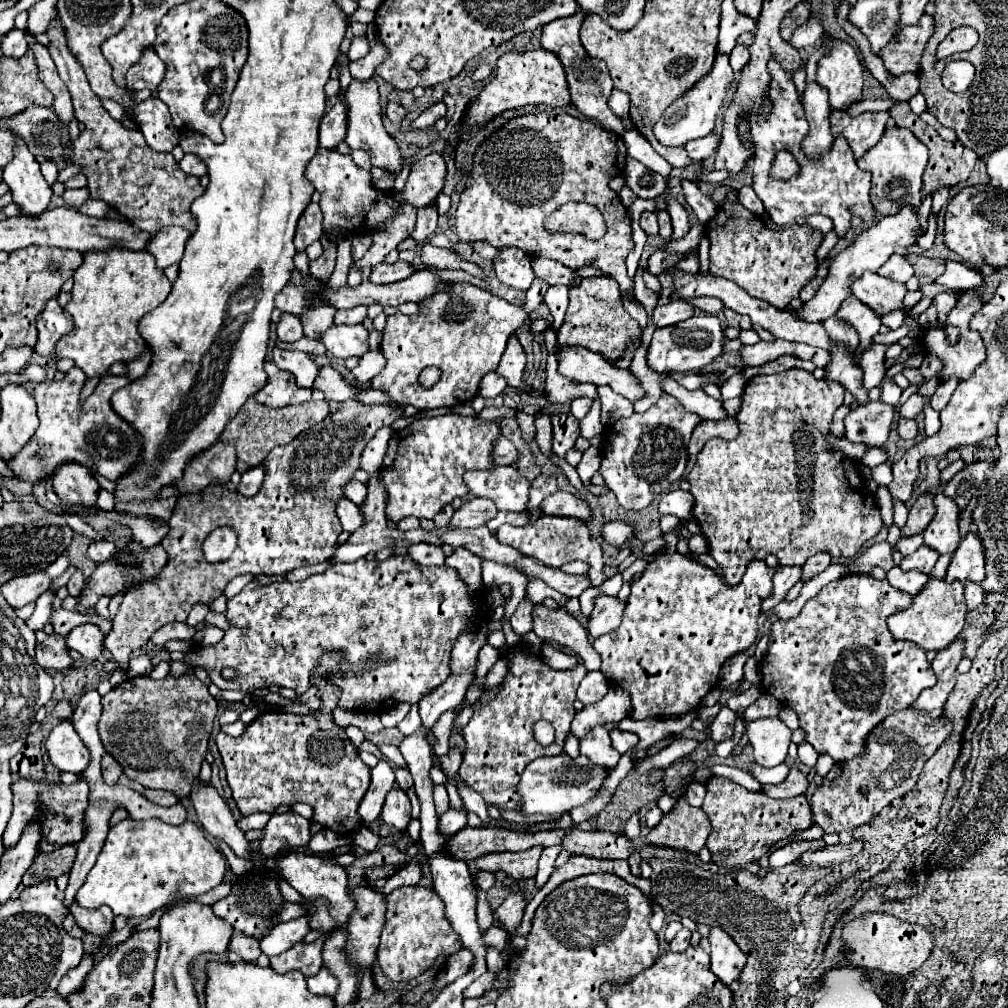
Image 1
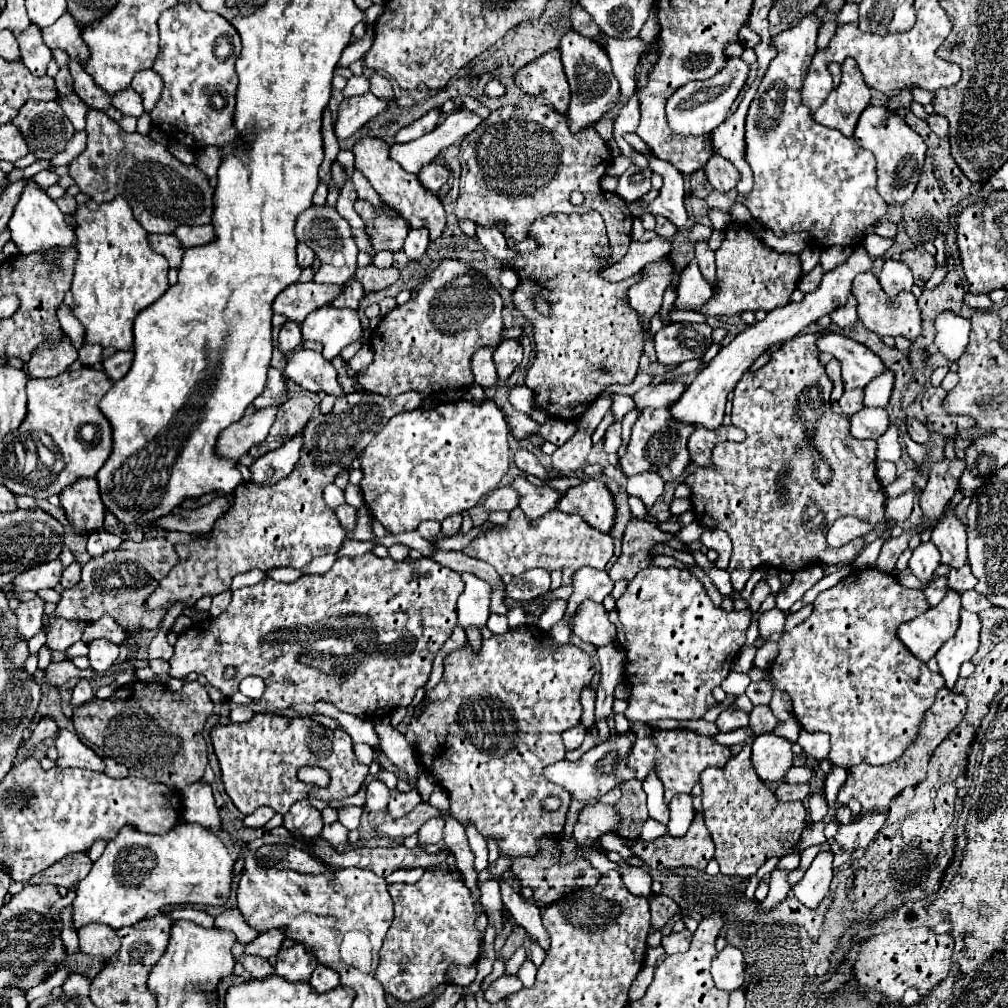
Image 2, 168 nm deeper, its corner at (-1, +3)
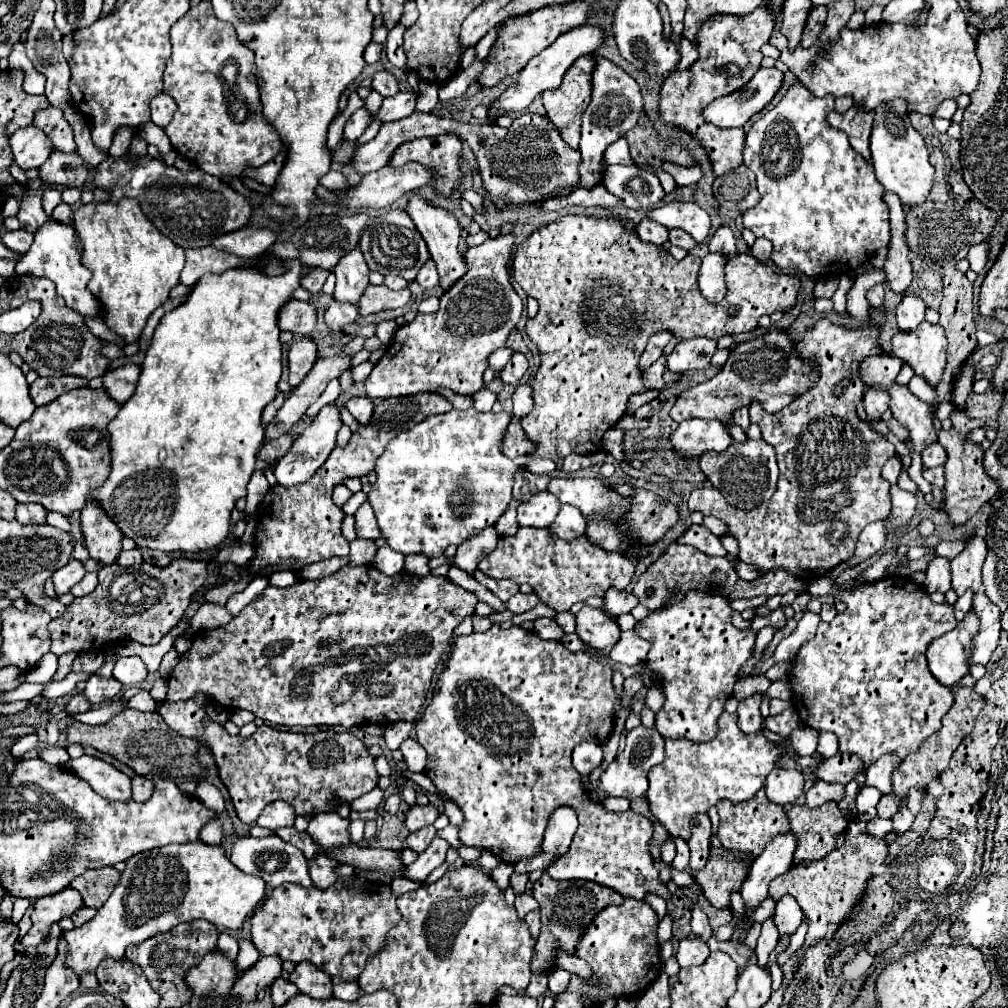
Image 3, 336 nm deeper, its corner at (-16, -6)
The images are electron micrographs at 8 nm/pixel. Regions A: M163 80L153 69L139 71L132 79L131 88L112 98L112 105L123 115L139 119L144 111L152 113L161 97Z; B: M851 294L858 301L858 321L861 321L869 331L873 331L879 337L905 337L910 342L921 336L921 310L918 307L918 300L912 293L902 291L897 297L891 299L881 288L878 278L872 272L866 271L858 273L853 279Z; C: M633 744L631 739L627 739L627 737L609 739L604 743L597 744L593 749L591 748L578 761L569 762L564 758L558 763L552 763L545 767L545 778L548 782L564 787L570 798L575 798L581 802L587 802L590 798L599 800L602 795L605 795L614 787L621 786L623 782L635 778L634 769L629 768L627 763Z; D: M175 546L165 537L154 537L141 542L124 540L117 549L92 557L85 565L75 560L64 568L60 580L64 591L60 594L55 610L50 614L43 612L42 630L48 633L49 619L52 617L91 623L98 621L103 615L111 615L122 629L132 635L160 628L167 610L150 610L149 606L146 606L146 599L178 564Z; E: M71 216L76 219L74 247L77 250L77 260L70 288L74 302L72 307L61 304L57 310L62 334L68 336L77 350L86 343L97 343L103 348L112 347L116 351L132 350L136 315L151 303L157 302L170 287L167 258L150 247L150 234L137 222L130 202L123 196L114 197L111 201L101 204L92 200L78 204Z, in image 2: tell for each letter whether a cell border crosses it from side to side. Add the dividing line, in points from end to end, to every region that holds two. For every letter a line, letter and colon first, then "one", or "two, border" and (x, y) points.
A: two, border (131, 87), (140, 97), (144, 110)
B: one
C: one
D: two, border (82, 565), (81, 575), (76, 585), (64, 589)
E: two, border (70, 307), (70, 312), (84, 329), (86, 342)

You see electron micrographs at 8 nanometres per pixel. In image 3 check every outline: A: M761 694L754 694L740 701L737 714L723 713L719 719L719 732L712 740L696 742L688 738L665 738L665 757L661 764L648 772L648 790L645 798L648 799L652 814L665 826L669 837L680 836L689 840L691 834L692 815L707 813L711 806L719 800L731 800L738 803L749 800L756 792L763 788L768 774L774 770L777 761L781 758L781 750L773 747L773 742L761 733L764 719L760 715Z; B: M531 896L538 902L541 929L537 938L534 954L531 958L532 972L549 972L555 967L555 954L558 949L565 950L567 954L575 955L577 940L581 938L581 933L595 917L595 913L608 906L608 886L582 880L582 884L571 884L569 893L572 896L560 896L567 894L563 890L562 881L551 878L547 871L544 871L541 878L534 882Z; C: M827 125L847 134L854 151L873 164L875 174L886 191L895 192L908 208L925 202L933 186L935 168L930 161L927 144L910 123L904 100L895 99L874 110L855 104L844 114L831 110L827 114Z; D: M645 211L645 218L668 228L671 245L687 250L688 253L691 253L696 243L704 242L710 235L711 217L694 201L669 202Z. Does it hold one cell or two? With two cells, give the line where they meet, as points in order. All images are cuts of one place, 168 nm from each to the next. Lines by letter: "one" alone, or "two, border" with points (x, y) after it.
A: two, border (737, 714), (738, 726), (743, 731), (747, 733), (760, 732)
B: one
C: two, border (873, 110), (872, 127), (868, 138), (870, 161)
D: two, border (668, 230), (673, 228), (683, 229), (696, 242)

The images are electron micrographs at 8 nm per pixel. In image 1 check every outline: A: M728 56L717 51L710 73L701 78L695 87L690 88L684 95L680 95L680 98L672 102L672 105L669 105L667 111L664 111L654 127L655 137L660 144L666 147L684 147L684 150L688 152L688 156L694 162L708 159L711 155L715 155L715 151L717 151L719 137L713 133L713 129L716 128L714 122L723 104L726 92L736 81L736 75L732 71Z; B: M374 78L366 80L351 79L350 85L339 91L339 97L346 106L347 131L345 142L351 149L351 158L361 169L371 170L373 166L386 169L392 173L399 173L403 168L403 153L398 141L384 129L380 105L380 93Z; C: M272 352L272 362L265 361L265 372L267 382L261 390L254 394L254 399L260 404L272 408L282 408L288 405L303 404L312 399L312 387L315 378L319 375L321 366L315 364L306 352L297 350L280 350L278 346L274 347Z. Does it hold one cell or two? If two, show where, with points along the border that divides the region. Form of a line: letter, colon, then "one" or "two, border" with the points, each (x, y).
A: two, border (712, 133), (692, 138), (684, 146)
B: two, border (351, 149), (362, 148), (373, 165)
C: two, border (273, 360), (278, 367), (286, 369), (295, 378), (295, 382), (298, 385), (311, 388)

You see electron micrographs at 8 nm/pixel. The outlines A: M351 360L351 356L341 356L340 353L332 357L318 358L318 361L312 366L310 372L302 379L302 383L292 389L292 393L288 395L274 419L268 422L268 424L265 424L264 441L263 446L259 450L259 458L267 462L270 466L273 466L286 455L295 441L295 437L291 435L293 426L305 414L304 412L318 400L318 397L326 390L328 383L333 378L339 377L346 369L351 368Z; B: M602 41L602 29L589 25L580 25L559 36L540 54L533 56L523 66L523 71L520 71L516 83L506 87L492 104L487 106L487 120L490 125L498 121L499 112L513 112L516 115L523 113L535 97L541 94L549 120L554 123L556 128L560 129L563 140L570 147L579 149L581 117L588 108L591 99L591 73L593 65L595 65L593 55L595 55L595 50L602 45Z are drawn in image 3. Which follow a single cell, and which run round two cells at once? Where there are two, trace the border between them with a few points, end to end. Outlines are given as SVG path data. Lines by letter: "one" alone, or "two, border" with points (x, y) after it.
A: two, border (290, 433), (284, 433), (271, 441), (263, 443)
B: two, border (592, 55), (581, 55), (567, 69), (561, 81), (555, 87), (544, 89), (540, 93)

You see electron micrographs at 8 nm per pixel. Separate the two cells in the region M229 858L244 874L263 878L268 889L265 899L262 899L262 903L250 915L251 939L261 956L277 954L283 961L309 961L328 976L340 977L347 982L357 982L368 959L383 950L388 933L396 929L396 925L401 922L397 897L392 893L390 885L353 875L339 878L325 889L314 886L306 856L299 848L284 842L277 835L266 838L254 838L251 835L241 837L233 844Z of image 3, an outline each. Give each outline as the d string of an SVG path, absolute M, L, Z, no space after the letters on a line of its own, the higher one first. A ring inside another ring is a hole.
M251 835L241 837L233 844L229 858L232 864L244 874L263 878L268 890L285 883L296 883L306 888L313 885L306 856L299 848L284 842L277 835L267 836L266 838L254 838Z
M358 875L342 877L325 889L312 885L306 888L296 883L281 884L268 890L265 899L251 913L251 939L261 956L277 954L283 961L312 962L328 976L340 977L347 982L357 982L368 959L380 953L387 941L388 933L401 922L397 897L390 885L366 880Z

